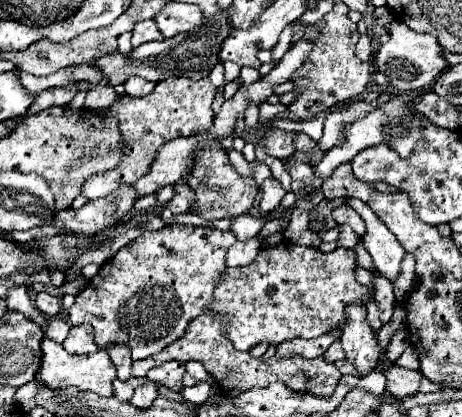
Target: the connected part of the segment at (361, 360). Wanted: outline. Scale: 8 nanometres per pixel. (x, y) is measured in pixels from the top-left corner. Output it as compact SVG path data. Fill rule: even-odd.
M359 304L349 306L347 324L341 328L341 346L345 350L345 360L351 362L361 376L375 370L381 348L375 340L375 332L365 320L365 308Z

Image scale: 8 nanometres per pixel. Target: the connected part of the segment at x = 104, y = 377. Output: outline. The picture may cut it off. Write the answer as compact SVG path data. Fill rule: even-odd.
M45 338L43 344L43 362L37 372L37 380L47 384L49 388L65 388L65 386L77 386L79 390L91 390L99 396L113 396L113 380L117 378L117 372L113 368L113 362L105 350L99 350L89 356L71 356L61 344Z

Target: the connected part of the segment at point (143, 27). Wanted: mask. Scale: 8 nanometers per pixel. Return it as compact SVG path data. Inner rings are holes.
M149 18L149 20L143 20L143 22L137 22L135 24L135 30L133 30L133 46L137 48L139 44L145 44L145 42L151 42L151 40L163 40L161 32L157 30L155 22Z

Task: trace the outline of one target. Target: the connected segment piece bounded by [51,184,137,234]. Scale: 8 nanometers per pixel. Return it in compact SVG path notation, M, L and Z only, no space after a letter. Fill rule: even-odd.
M121 184L121 188L113 192L113 196L105 196L101 200L89 200L79 210L69 208L57 212L51 226L69 228L85 234L97 234L117 224L117 220L123 220L131 212L135 200L137 192L131 186Z

